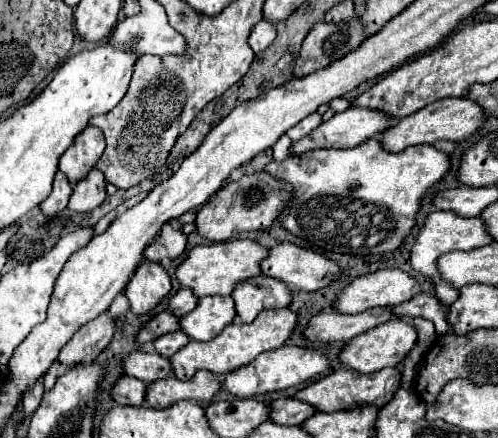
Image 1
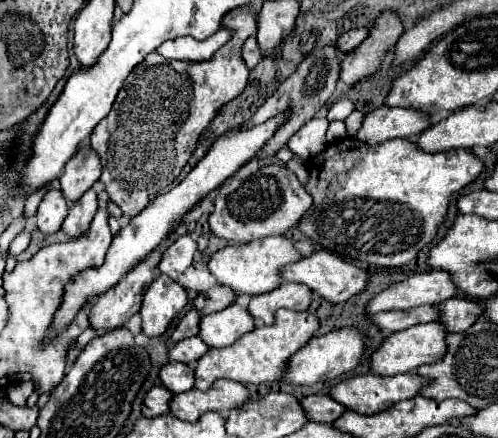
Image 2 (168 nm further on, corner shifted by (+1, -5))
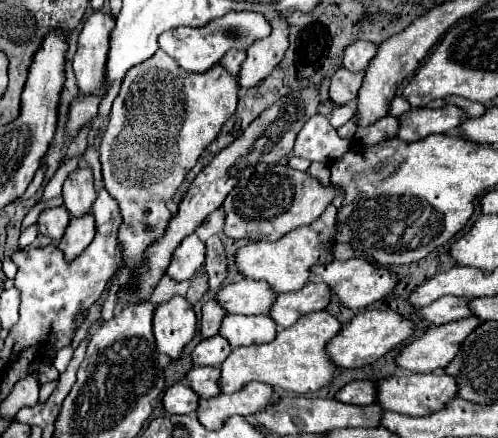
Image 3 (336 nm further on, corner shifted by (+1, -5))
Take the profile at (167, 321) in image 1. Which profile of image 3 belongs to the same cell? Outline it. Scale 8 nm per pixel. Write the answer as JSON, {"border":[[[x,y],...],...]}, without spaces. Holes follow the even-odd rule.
{"border":[[[206,302],[204,308],[202,308],[202,338],[210,338],[210,336],[216,336],[218,334],[222,318],[226,316],[228,312],[216,302]]]}

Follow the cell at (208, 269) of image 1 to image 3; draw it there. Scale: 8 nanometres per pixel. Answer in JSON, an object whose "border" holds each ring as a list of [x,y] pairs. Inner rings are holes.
{"border":[[[310,226],[292,230],[284,238],[276,242],[250,242],[248,246],[238,250],[236,256],[236,266],[238,270],[252,278],[252,280],[266,280],[276,294],[280,292],[296,292],[300,290],[308,278],[310,278],[310,268],[320,262],[330,262],[334,256],[328,252],[330,244],[322,244],[318,238],[318,232],[312,230]]]}

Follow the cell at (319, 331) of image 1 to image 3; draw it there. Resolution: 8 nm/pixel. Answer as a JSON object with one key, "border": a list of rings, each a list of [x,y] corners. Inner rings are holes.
{"border":[[[444,296],[444,298],[420,308],[418,314],[422,318],[426,318],[428,322],[432,322],[432,324],[446,324],[446,322],[468,318],[472,314],[468,302],[470,302],[470,298]]]}

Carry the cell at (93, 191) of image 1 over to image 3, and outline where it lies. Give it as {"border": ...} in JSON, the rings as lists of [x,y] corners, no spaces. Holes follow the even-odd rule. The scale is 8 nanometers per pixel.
{"border":[[[84,214],[80,218],[72,218],[64,238],[58,242],[58,248],[64,252],[66,260],[74,260],[94,238],[94,216]]]}

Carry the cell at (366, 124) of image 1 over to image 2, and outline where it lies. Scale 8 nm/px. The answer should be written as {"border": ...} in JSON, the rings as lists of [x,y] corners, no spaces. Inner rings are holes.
{"border":[[[380,106],[364,114],[362,126],[354,138],[366,144],[380,144],[394,138],[414,138],[428,126],[428,118],[418,110]]]}

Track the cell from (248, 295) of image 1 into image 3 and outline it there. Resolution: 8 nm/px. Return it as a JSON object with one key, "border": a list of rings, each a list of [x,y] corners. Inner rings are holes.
{"border":[[[308,282],[298,292],[278,294],[278,298],[270,310],[270,316],[274,318],[274,322],[280,328],[288,328],[300,316],[316,312],[316,310],[324,310],[330,304],[332,296],[334,296],[334,292],[324,282]]]}

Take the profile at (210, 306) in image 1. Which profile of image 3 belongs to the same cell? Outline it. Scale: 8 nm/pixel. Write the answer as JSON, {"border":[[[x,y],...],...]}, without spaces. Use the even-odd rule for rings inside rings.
{"border":[[[228,314],[222,322],[220,336],[228,338],[230,346],[252,346],[272,342],[276,338],[276,322],[270,316],[242,316],[242,314]]]}

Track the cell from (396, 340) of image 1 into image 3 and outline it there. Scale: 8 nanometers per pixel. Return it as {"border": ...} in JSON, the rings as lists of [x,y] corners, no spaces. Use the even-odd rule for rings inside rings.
{"border":[[[470,316],[452,324],[432,326],[422,338],[416,338],[408,346],[402,348],[400,356],[396,358],[398,366],[408,366],[410,372],[436,372],[444,370],[448,362],[452,362],[456,350],[460,350],[464,338],[482,326],[480,318]]]}

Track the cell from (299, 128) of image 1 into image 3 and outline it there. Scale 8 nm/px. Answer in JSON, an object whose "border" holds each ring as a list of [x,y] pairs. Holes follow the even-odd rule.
{"border":[[[316,114],[300,130],[292,154],[310,162],[332,162],[336,158],[342,158],[350,150],[350,146],[352,140],[340,138],[330,126],[328,118]]]}

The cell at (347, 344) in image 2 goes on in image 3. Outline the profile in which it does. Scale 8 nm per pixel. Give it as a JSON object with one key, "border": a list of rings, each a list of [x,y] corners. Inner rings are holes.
{"border":[[[366,310],[356,314],[352,322],[344,326],[340,334],[330,340],[328,352],[340,368],[360,368],[360,366],[376,362],[386,352],[394,350],[404,340],[408,340],[412,334],[414,334],[414,322],[404,318],[402,314],[394,310]]]}

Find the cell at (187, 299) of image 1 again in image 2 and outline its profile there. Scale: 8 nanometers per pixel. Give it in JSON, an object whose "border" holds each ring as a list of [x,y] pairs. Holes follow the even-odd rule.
{"border":[[[212,286],[210,290],[200,292],[200,294],[192,300],[192,306],[194,306],[196,310],[200,310],[200,314],[212,314],[212,312],[218,312],[218,310],[226,308],[226,306],[232,304],[234,300],[236,300],[236,296],[232,294],[230,288]]]}

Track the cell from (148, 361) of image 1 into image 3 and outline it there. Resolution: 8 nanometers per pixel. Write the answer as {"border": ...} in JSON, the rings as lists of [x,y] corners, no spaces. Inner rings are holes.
{"border":[[[196,366],[188,372],[190,388],[196,390],[202,398],[212,398],[220,394],[220,386],[216,386],[216,378],[220,378],[220,368],[214,366]]]}

